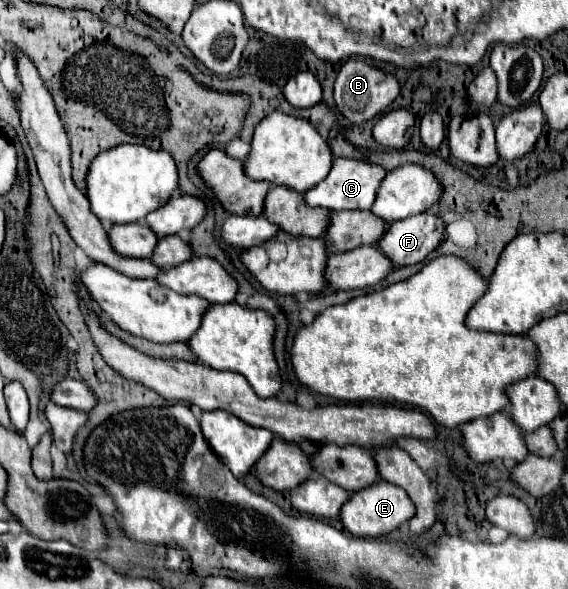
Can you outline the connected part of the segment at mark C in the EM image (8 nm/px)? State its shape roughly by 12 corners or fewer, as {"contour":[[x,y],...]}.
{"contour":[[334,159],[308,207],[368,211],[386,171]]}

